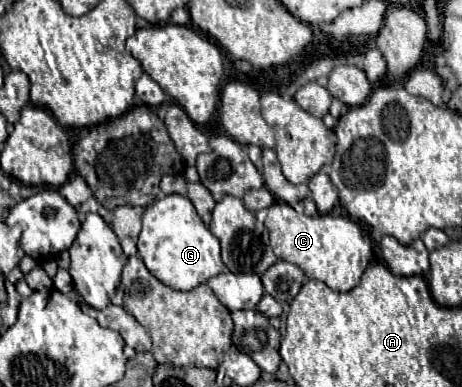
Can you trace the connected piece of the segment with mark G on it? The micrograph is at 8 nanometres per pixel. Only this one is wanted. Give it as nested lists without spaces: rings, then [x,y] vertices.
[[[167,195],[145,207],[137,253],[163,285],[177,291],[191,291],[227,270],[219,257],[219,241],[199,219],[193,203],[183,195]]]

